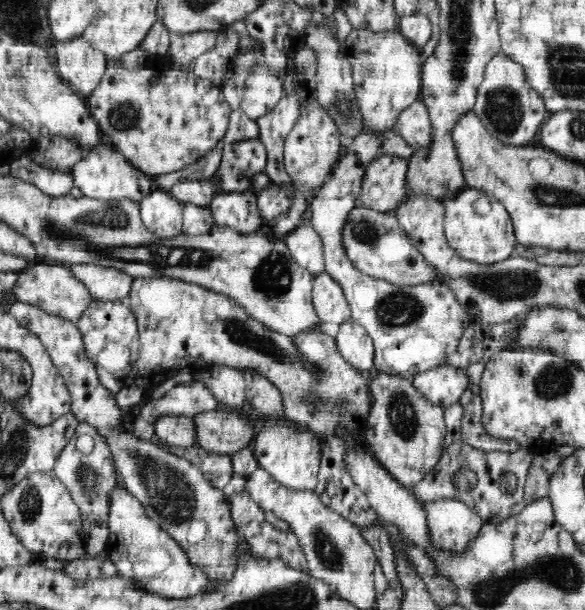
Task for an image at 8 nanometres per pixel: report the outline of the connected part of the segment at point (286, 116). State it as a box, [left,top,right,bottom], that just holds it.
[256,95,303,188]

